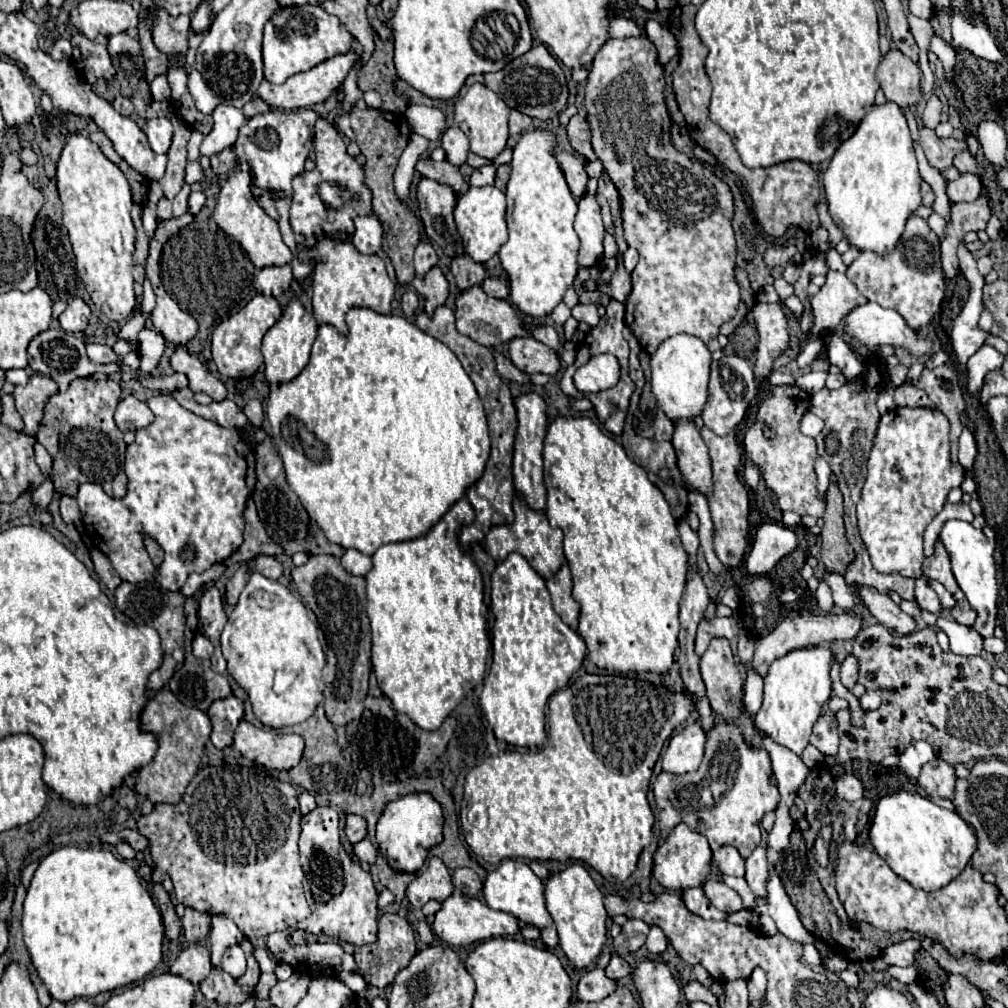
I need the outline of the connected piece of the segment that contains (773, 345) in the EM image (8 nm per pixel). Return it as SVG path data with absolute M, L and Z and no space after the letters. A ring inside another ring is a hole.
M756 302L752 308L760 344L756 349L756 378L766 378L772 372L772 362L776 356L784 354L788 348L788 324L780 304Z

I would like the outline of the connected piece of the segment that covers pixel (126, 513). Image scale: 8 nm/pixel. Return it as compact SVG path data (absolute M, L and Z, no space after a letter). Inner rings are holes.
M156 394L146 402L154 412L154 422L144 430L136 432L136 442L126 450L126 476L128 494L120 500L106 496L98 484L82 484L78 488L78 506L82 522L94 546L104 552L112 568L126 582L158 580L166 590L180 590L192 572L204 572L216 562L224 562L242 542L244 530L244 506L256 484L254 452L240 438L236 428L226 430L212 420L204 420L190 410L182 408L170 394ZM142 534L148 534L164 548L164 562L154 570L152 560L144 548Z

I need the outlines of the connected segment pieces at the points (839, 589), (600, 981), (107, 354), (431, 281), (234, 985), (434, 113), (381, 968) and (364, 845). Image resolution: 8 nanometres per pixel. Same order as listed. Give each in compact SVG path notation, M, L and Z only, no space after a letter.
M828 572L828 576L824 578L824 582L830 586L832 590L832 598L834 598L834 604L838 604L840 608L844 610L852 610L852 606L856 604L856 598L852 596L846 580L842 574L836 574L836 572Z
M602 968L586 972L578 982L578 998L584 1002L604 1000L614 990L616 990L616 980L610 980Z
M86 344L86 354L88 354L88 358L90 358L90 362L94 362L94 364L110 364L110 362L122 362L116 354L114 354L114 350L110 348L110 346L106 346L106 344Z
M434 266L424 278L416 278L412 282L412 286L422 296L424 312L428 316L432 316L434 310L438 306L442 306L446 302L446 298L448 298L448 280L444 278L444 274L442 274L442 270L438 266Z
M246 938L240 942L240 946L246 952L246 960L248 960L248 970L244 972L244 976L232 978L224 972L212 970L210 976L200 984L202 994L210 1000L216 1000L222 1006L242 1004L244 1000L248 1000L254 994L254 988L260 978L260 968L254 958L254 946Z
M410 104L404 116L406 116L408 124L412 126L412 130L416 134L422 134L428 140L438 140L440 134L444 132L444 128L446 128L444 114L434 106Z
M384 914L378 920L378 940L374 944L368 944L368 946L346 944L344 948L346 948L346 952L350 952L354 956L356 964L358 964L358 972L362 974L366 984L382 990L394 980L396 972L402 970L416 954L416 938L414 938L414 932L412 932L410 924L406 922L406 918L402 918L398 914Z
M364 838L364 840L360 840L358 844L354 844L354 854L356 854L356 858L358 858L360 862L372 866L372 864L376 862L378 850L376 850L376 846L374 846L368 838Z

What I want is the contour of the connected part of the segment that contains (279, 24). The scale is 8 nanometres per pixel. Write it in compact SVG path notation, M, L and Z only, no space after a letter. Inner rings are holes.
M288 6L272 14L264 26L264 78L272 84L284 84L292 74L310 70L320 62L346 54L352 36L336 16L330 16L320 6Z

